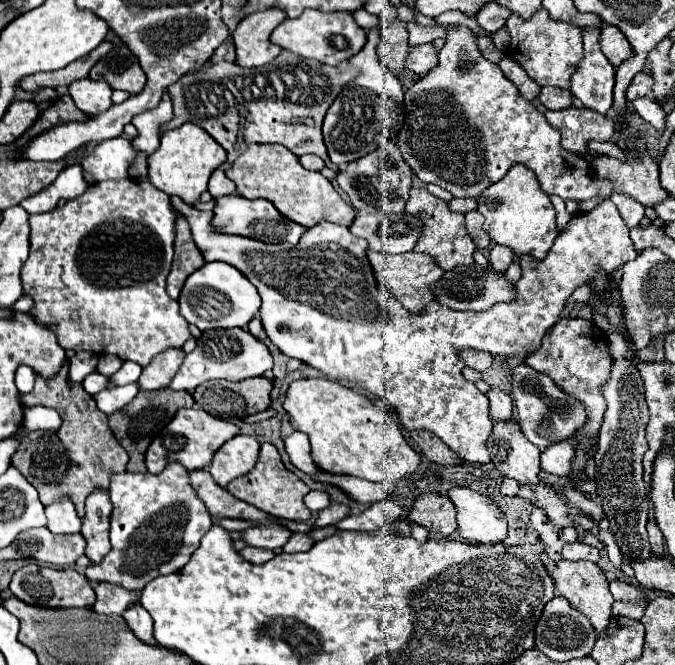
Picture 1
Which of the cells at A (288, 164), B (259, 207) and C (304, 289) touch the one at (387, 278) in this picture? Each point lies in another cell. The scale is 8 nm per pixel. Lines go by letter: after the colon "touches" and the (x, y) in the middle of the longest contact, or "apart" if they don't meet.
A: apart
B: apart
C: touches (389, 293)

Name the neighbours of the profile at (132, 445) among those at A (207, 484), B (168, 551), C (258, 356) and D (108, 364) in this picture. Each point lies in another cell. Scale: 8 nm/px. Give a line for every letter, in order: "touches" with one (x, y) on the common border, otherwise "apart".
A: apart
B: touches (136, 472)
C: touches (179, 390)
D: apart

